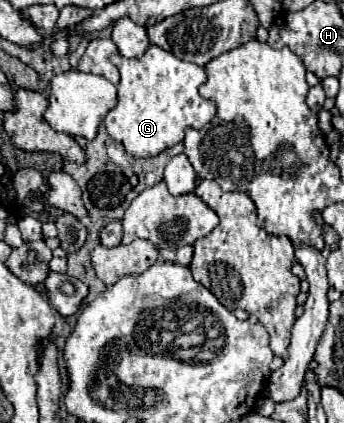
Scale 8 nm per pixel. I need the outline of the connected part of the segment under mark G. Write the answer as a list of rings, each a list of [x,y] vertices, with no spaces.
[[[151,45],[141,57],[135,59],[127,59],[123,55],[113,55],[111,57],[113,65],[119,69],[121,73],[121,81],[117,85],[117,105],[105,115],[105,127],[109,131],[109,135],[123,143],[123,147],[133,155],[133,157],[153,157],[161,151],[165,151],[167,147],[173,147],[177,143],[183,141],[183,131],[187,127],[193,129],[201,129],[205,123],[209,123],[215,115],[215,103],[211,103],[211,99],[201,97],[199,93],[199,85],[207,81],[205,71],[189,61],[183,61],[179,57],[175,57],[173,53]]]

